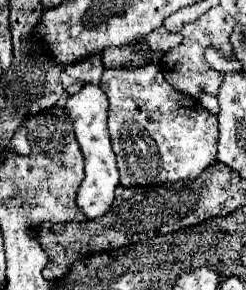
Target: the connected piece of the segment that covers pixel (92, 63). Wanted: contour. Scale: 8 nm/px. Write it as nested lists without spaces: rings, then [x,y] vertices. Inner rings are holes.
[[[87,58],[87,62],[77,62],[75,66],[65,66],[65,74],[81,80],[83,84],[99,84],[103,74],[103,62],[99,58]]]

